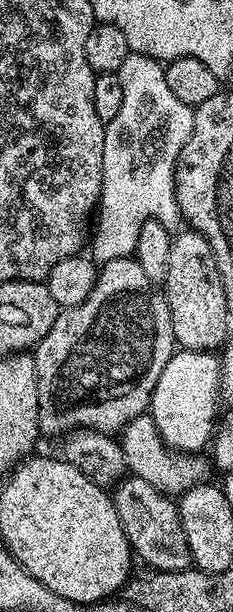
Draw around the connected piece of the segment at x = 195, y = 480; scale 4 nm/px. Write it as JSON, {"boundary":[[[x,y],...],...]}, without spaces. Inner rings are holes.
{"boundary":[[[148,412],[131,419],[120,431],[119,441],[128,473],[132,477],[147,480],[147,484],[151,484],[156,490],[161,490],[170,496],[180,496],[192,486],[198,486],[200,482],[210,477],[210,459],[201,452],[186,452],[168,446],[161,439],[159,428],[152,414]]]}

